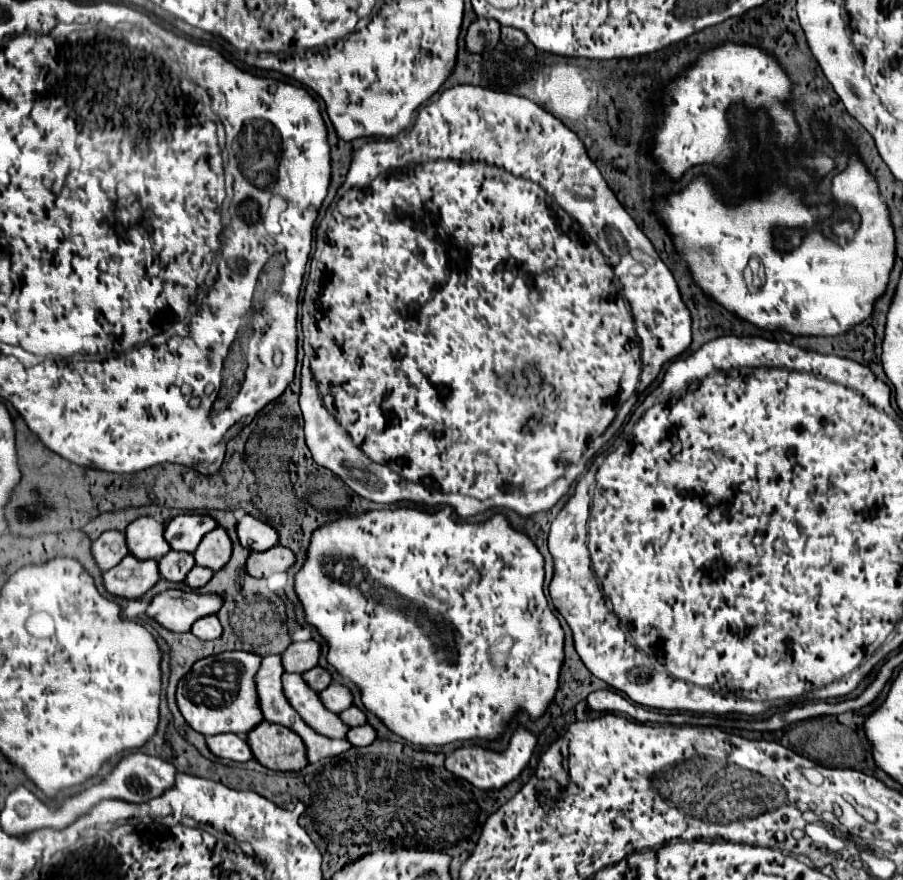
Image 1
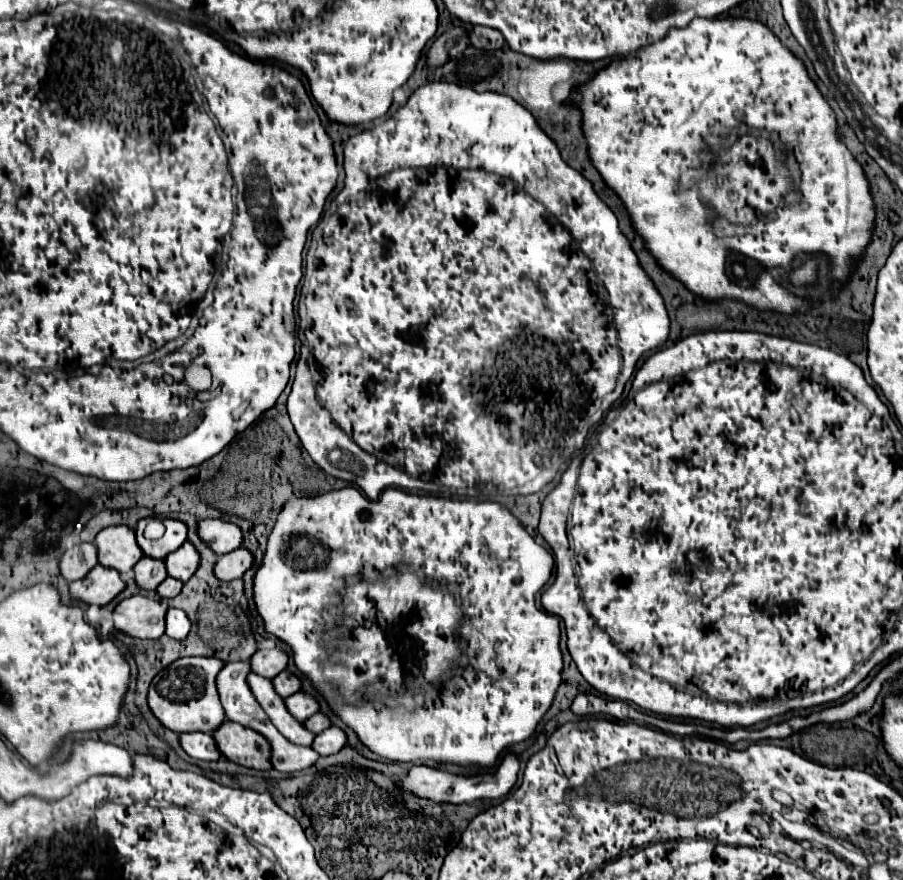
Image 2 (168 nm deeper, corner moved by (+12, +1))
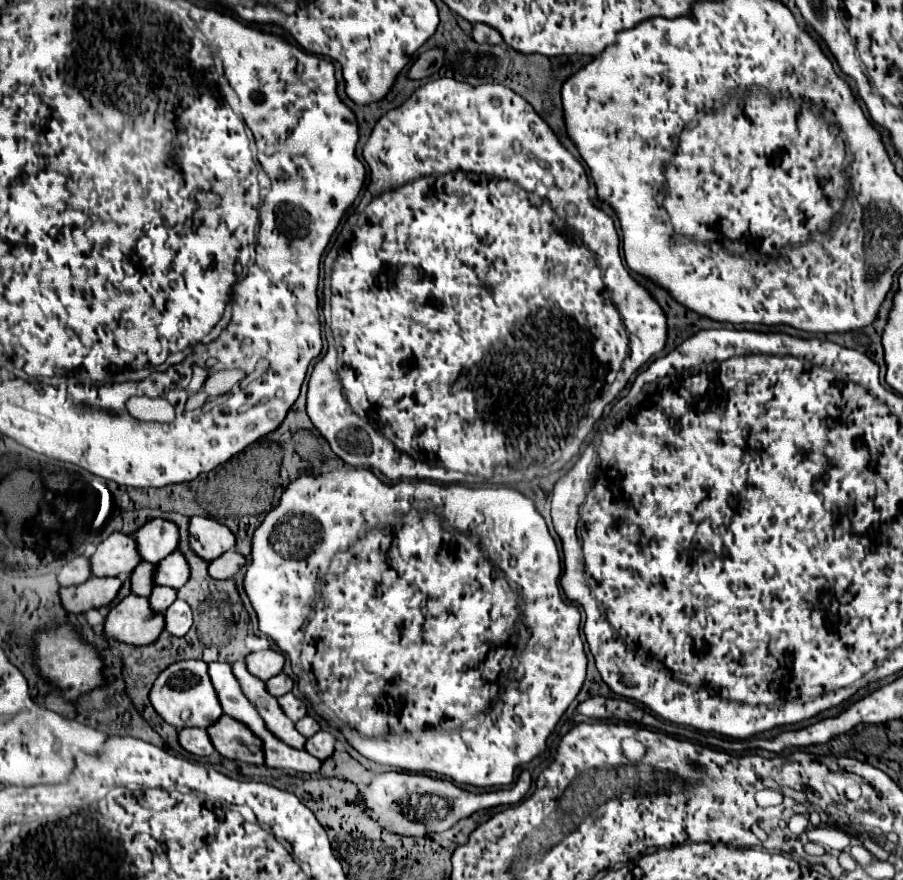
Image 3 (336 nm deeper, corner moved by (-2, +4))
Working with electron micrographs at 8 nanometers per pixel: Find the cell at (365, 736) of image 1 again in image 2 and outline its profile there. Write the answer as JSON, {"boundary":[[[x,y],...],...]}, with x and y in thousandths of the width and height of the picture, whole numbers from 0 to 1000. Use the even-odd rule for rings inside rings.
{"boundary":[[[368,825],[368,827],[363,827],[361,832],[357,832],[357,834],[350,836],[346,850],[348,850],[354,859],[365,859],[365,857],[377,855],[377,852],[383,848],[383,843],[385,843],[383,832],[381,832],[379,827],[374,827],[374,825]]]}

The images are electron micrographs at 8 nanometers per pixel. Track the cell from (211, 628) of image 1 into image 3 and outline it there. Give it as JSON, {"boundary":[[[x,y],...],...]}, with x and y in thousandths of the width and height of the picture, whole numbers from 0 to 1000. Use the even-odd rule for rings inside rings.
{"boundary":[[[195,681],[186,694],[182,694],[182,715],[188,722],[202,724],[208,719],[208,715],[213,713],[213,692],[208,685]],[[186,699],[186,701],[184,701]]]}

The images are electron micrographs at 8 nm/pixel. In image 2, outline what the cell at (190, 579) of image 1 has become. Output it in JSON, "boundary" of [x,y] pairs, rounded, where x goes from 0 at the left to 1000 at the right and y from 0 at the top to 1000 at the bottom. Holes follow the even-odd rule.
{"boundary":[[[184,657],[179,664],[177,664],[177,668],[173,670],[175,673],[175,677],[177,680],[193,680],[193,677],[197,677],[199,675],[199,670],[202,670],[202,659],[195,659],[195,657]]]}

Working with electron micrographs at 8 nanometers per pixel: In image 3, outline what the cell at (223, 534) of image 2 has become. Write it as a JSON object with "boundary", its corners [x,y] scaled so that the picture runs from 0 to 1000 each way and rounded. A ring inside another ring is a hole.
{"boundary":[[[210,588],[208,603],[208,619],[221,635],[235,638],[259,622],[257,603],[230,588]]]}

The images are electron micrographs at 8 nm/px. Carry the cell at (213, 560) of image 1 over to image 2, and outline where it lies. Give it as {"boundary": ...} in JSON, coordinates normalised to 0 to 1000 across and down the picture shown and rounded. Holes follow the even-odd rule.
{"boundary":[[[206,616],[202,618],[202,623],[197,623],[197,627],[190,627],[188,632],[184,632],[182,639],[186,645],[186,655],[199,657],[202,661],[206,661],[217,650],[221,641],[221,630],[213,616]]]}

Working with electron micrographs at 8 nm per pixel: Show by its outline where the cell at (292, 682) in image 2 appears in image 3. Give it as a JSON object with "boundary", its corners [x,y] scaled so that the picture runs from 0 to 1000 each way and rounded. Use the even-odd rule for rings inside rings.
{"boundary":[[[308,765],[306,769],[301,769],[301,772],[295,774],[295,783],[297,783],[297,788],[303,790],[303,792],[310,792],[310,790],[319,788],[319,785],[323,783],[323,778],[326,778],[323,769],[319,769],[319,767],[315,767],[315,765]]]}

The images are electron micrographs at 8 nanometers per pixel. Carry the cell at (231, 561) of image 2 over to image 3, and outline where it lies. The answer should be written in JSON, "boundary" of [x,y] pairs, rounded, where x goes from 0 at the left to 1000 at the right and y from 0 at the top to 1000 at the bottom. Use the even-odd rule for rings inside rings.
{"boundary":[[[255,624],[246,633],[239,633],[230,640],[230,653],[235,658],[255,658],[268,642],[270,642],[270,633],[264,631],[259,624]]]}

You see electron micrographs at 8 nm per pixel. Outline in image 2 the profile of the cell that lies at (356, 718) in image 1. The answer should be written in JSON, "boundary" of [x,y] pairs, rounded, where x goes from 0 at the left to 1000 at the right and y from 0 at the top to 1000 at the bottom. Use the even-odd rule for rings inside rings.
{"boundary":[[[352,809],[352,811],[343,814],[341,818],[337,818],[337,823],[339,823],[339,827],[343,827],[348,834],[354,834],[357,830],[361,830],[361,827],[365,827],[365,825],[368,825],[365,816],[363,816],[361,811],[357,811],[357,809]]]}

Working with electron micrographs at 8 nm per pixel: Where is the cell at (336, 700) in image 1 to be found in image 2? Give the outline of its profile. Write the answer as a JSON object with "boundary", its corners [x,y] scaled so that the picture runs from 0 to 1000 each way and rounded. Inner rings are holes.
{"boundary":[[[328,786],[326,791],[319,791],[317,802],[321,805],[321,811],[328,814],[330,818],[339,818],[354,807],[354,800],[352,800],[350,791],[339,789],[339,786]]]}

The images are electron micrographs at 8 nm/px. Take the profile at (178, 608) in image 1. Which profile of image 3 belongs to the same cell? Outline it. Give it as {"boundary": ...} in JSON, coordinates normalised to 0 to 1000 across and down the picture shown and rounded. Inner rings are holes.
{"boundary":[[[142,676],[115,703],[115,724],[142,733],[164,733],[182,715],[182,699],[168,697],[162,678]]]}

